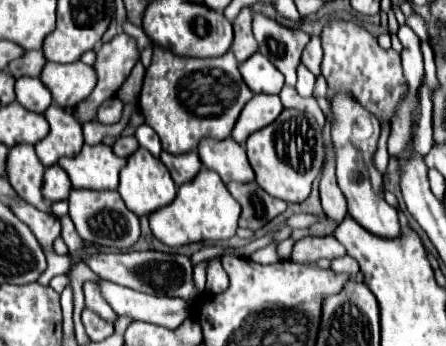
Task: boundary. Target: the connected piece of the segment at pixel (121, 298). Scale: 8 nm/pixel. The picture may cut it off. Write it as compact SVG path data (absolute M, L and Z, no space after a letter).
M98 280L94 284L100 288L104 300L112 306L112 310L118 316L152 322L166 328L178 328L190 314L188 304L182 298L144 294L108 280Z

